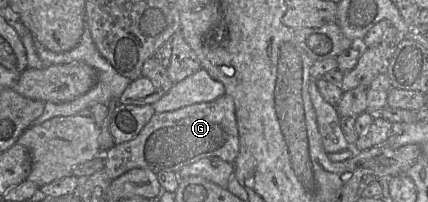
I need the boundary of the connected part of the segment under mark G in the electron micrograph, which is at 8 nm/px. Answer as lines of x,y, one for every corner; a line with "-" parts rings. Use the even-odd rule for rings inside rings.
224,94
210,101
174,111
155,113
132,140
102,150
107,176
114,180
134,168
177,173
184,166
206,157
234,162
239,153
239,134
233,98

